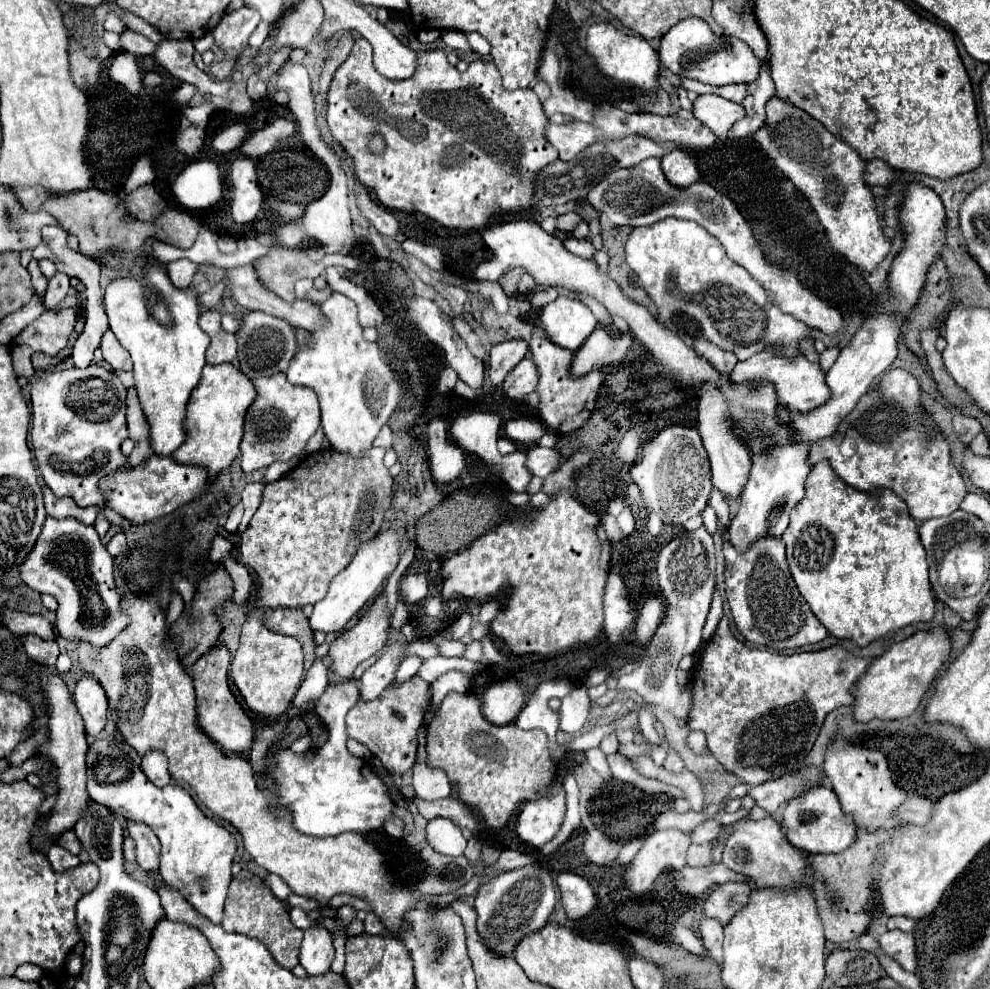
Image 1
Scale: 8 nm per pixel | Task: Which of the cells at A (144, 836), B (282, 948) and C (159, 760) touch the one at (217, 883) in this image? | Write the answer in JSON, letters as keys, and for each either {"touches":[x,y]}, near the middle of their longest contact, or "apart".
{"A":{"touches":[154,834]},"B":{"touches":[225,899]},"C":{"touches":[150,781]}}

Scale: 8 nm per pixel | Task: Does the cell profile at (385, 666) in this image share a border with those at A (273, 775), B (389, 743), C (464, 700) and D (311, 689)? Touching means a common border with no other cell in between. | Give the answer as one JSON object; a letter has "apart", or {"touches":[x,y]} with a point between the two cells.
{"A":{"touches":[358,690]},"B":{"touches":[374,698]},"C":"apart","D":"apart"}

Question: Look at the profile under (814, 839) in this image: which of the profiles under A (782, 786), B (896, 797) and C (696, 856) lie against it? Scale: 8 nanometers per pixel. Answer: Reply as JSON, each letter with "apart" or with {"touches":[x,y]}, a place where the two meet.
{"A":{"touches":[799,794]},"B":{"touches":[843,810]},"C":"apart"}

